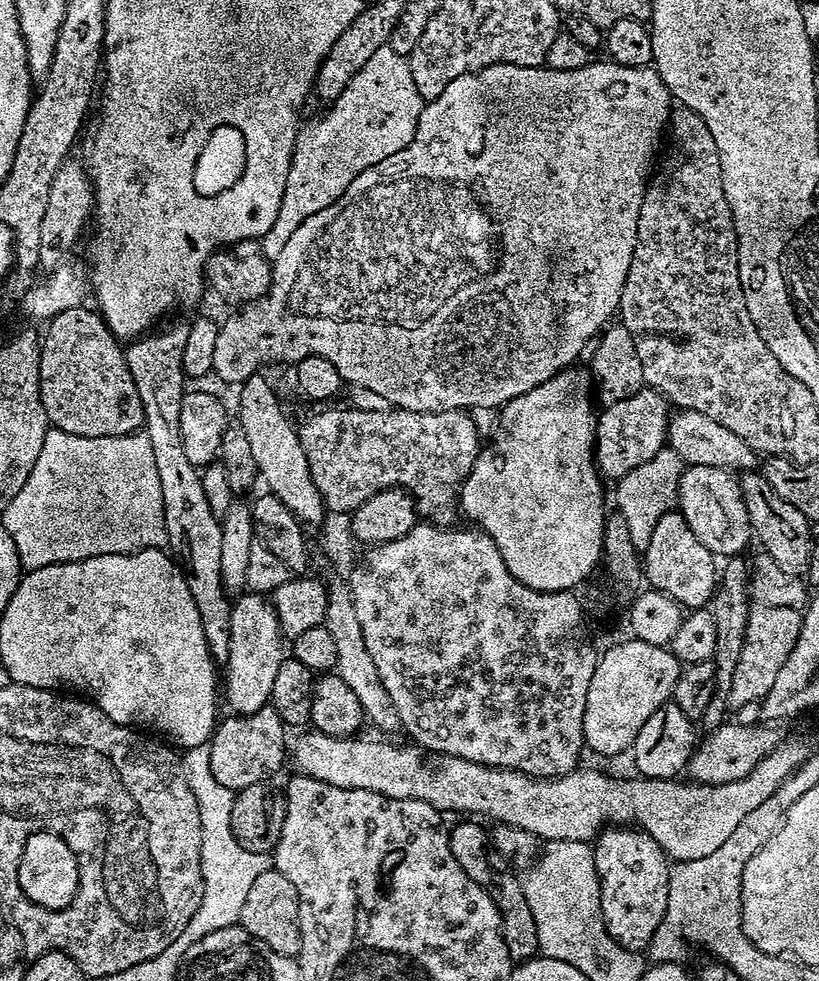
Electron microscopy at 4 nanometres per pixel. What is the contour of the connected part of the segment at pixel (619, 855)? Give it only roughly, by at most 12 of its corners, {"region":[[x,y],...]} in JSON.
{"region":[[609,826],[594,841],[600,916],[643,953],[668,909],[669,857]]}

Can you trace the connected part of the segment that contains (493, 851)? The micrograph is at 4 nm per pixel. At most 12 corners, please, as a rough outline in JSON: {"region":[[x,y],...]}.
{"region":[[472,818],[448,832],[450,854],[500,911],[514,962],[540,952],[519,875]]}

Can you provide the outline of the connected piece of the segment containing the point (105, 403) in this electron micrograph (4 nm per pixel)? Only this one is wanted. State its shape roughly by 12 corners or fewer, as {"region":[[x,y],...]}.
{"region":[[80,305],[47,323],[49,423],[88,438],[139,431],[123,345]]}

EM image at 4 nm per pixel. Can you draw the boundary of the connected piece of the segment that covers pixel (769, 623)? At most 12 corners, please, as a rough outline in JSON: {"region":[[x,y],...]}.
{"region":[[759,605],[742,628],[740,660],[726,693],[733,709],[774,686],[801,619]]}

